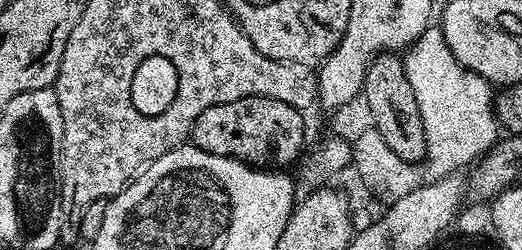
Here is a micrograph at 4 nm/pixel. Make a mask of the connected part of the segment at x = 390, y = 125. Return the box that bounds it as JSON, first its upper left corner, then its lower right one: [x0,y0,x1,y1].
[361,51,427,163]

